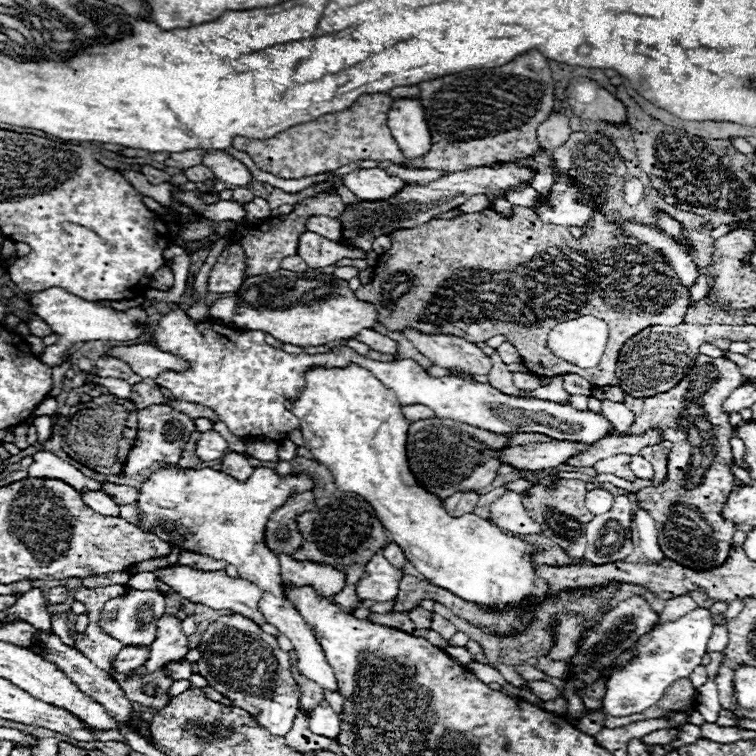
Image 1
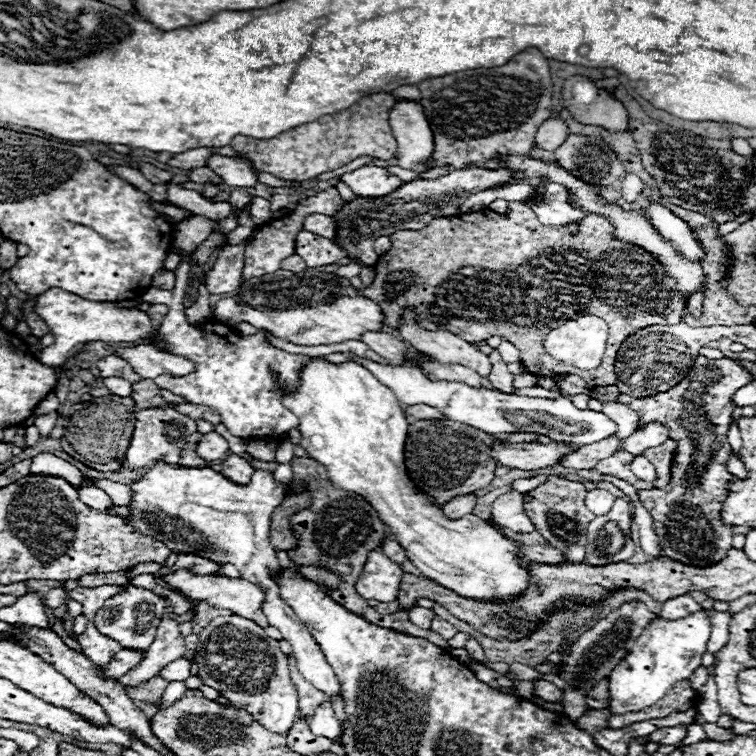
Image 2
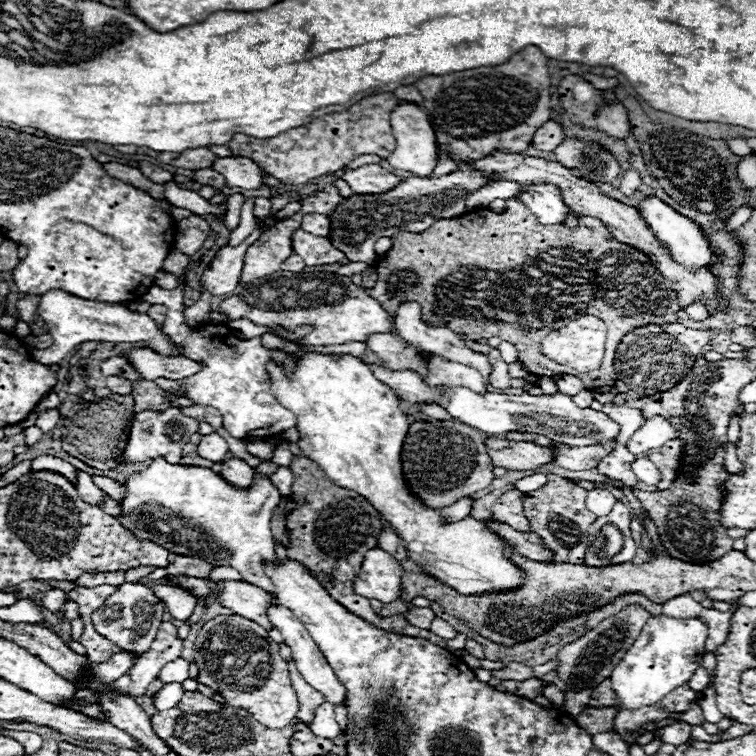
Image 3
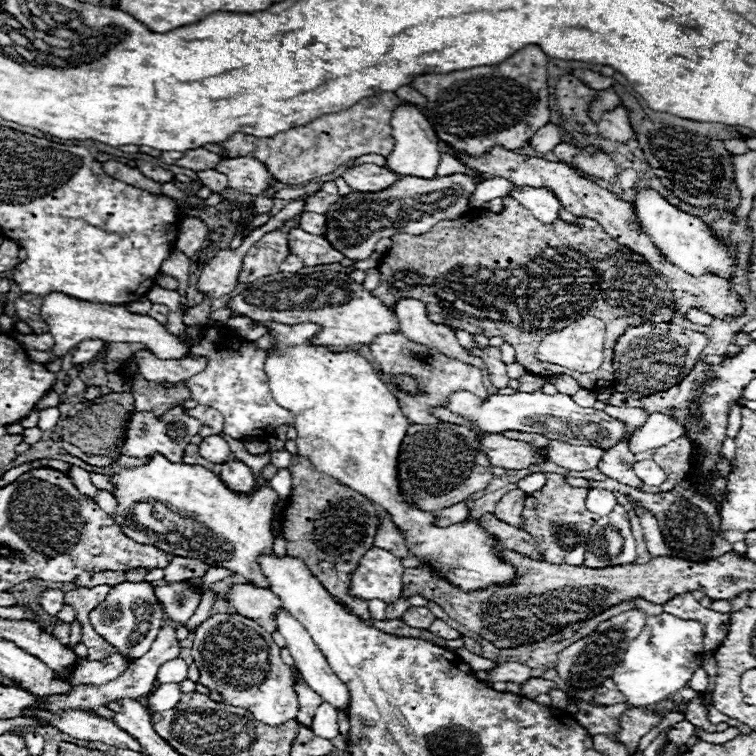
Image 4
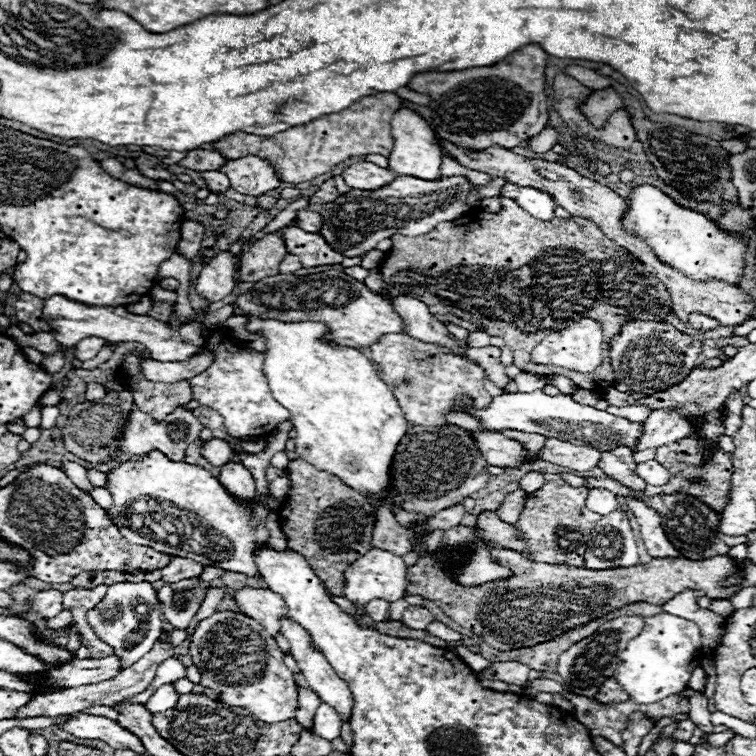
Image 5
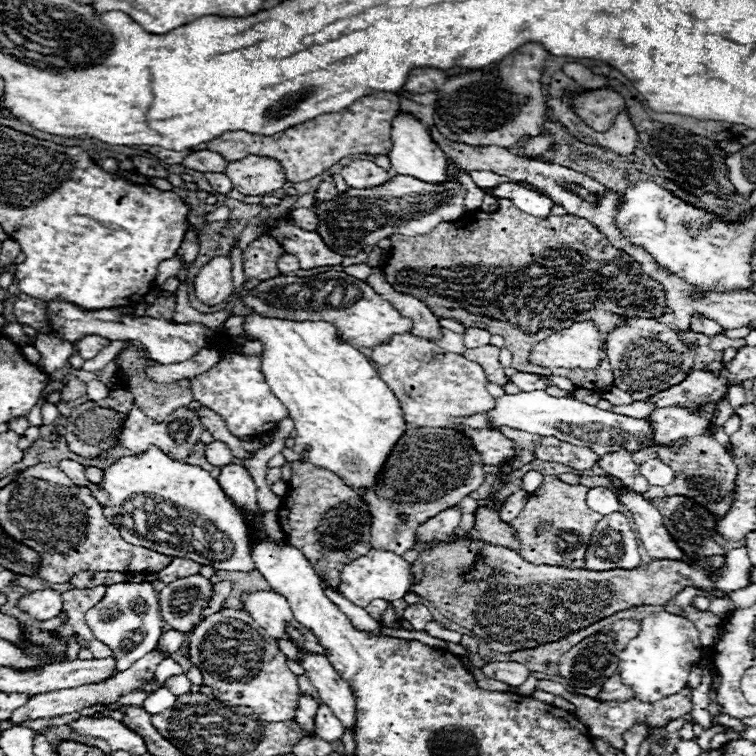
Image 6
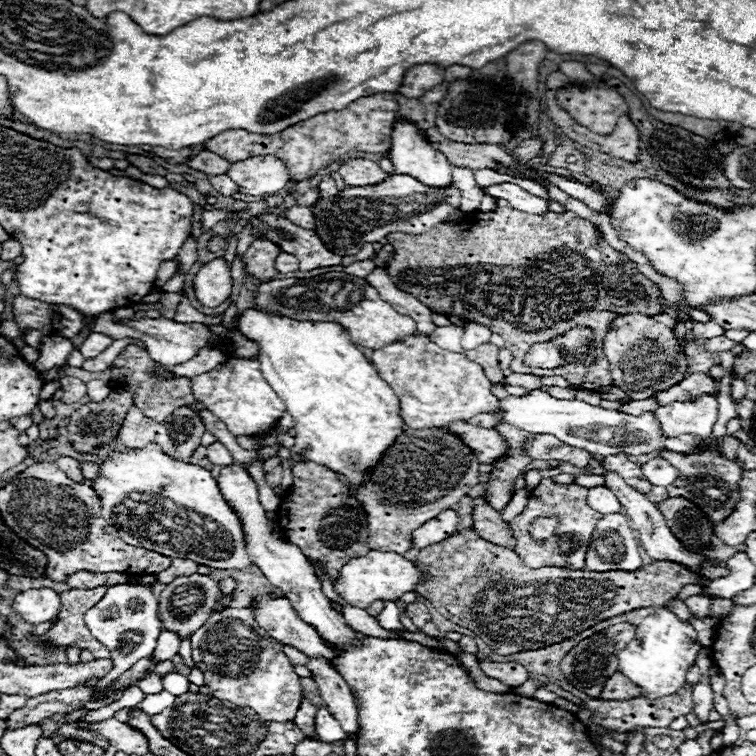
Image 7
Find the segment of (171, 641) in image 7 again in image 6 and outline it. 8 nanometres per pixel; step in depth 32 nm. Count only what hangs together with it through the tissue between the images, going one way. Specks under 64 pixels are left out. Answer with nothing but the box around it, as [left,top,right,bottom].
[158,630,185,657]

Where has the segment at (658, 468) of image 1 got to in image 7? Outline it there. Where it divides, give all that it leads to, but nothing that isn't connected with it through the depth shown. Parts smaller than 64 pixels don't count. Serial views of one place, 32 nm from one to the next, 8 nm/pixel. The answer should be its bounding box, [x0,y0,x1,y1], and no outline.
[660,438,742,526]

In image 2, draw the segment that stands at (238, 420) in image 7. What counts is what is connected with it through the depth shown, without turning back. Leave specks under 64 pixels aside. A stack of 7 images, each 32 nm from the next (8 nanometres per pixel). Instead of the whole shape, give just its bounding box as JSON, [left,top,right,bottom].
[142,262,308,438]

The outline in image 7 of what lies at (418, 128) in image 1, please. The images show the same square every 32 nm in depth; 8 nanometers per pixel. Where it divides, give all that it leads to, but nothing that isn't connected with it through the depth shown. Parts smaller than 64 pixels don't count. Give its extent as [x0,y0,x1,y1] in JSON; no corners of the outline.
[390,122,452,188]

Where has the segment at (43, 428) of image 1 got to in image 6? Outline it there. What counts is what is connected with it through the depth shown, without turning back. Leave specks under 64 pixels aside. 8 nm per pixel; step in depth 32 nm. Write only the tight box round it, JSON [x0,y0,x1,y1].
[41,402,59,424]

